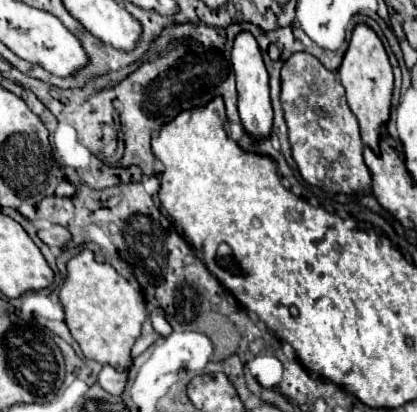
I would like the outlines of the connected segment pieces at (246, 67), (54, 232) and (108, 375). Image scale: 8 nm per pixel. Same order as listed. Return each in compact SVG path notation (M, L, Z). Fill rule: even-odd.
M238 32L232 46L232 68L236 74L236 86L238 86L238 110L240 120L244 128L256 136L270 136L272 132L272 104L270 104L270 86L268 86L268 72L262 60L260 46L256 38L250 32Z
M52 226L52 228L48 228L48 230L38 230L38 236L40 236L40 240L44 242L44 244L48 244L50 248L52 246L58 246L58 248L64 248L68 242L70 242L70 238L72 238L72 234L70 234L70 230L64 230L64 226Z
M104 366L102 368L102 372L98 374L98 384L106 390L106 392L110 392L110 394L114 394L114 396L120 396L122 392L124 392L124 388L126 388L126 380L128 380L128 372L124 370L124 372L118 372L116 368L112 368L112 366Z

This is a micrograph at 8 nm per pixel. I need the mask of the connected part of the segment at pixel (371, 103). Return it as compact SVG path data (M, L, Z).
M356 24L352 30L352 38L348 44L348 50L342 58L342 64L338 68L338 76L342 86L346 88L346 100L354 116L358 118L362 142L370 146L378 154L378 138L380 138L380 126L388 122L390 118L390 100L392 100L392 66L388 62L388 54L384 50L384 44L376 36L376 32L366 24Z

